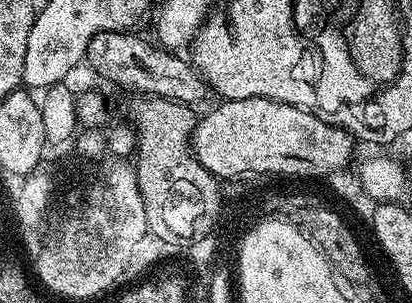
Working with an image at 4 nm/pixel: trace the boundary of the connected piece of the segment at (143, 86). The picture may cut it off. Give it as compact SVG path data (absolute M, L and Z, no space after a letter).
M101 30L86 48L85 61L106 82L122 90L135 90L138 96L153 96L183 102L186 106L197 107L212 91L189 61L177 53L164 50L137 38L137 33L124 30Z

